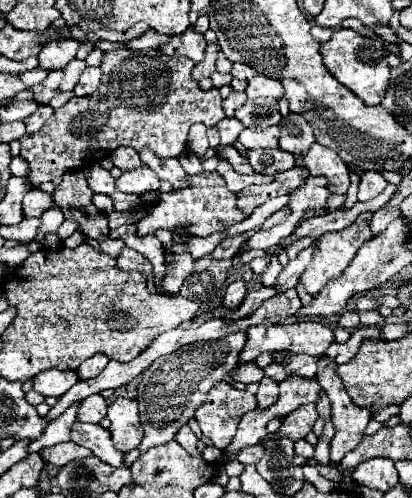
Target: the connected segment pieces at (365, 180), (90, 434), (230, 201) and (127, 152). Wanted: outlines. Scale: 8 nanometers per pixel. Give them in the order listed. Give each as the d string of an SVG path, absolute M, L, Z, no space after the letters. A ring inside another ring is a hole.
M365 172L361 176L361 184L359 184L359 200L365 202L365 200L381 194L385 186L387 186L387 182L379 172Z
M75 422L71 428L71 440L79 446L89 448L99 460L103 460L105 464L119 468L123 466L123 452L119 452L113 442L111 442L111 434L109 430L105 430L99 424L81 424Z
M213 172L213 174L201 174L201 176L191 176L191 186L183 188L183 190L175 190L171 194L159 194L159 202L151 208L151 212L137 222L137 234L139 236L147 236L153 234L155 230L163 228L173 232L179 224L185 226L185 230L191 236L211 236L215 232L225 230L231 224L237 224L241 220L245 220L245 214L241 210L237 210L235 200L237 196L233 192L227 190L225 180Z
M125 146L119 148L119 150L115 150L111 154L111 160L121 170L135 170L135 168L143 166L143 162L139 160L139 154L135 150L131 150L131 148L125 148Z

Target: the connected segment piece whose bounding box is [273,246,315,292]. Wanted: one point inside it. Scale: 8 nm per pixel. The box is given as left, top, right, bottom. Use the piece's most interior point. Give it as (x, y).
(290, 274)

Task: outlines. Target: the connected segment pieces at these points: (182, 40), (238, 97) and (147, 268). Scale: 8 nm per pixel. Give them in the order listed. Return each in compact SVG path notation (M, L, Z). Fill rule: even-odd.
M189 26L183 34L171 36L169 42L161 46L161 52L167 56L187 56L199 64L205 58L205 46L207 42L203 34L199 34L193 26Z
M231 92L225 100L223 100L223 110L227 116L233 116L237 108L241 108L247 102L245 92Z
M123 248L123 252L117 256L117 268L125 272L139 270L143 274L151 274L151 262L131 248Z

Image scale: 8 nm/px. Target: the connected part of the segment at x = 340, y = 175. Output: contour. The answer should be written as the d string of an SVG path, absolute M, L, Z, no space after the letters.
M315 142L303 156L303 166L311 172L311 176L327 176L331 192L335 194L347 192L349 168L333 150L327 150L325 146L319 146Z

